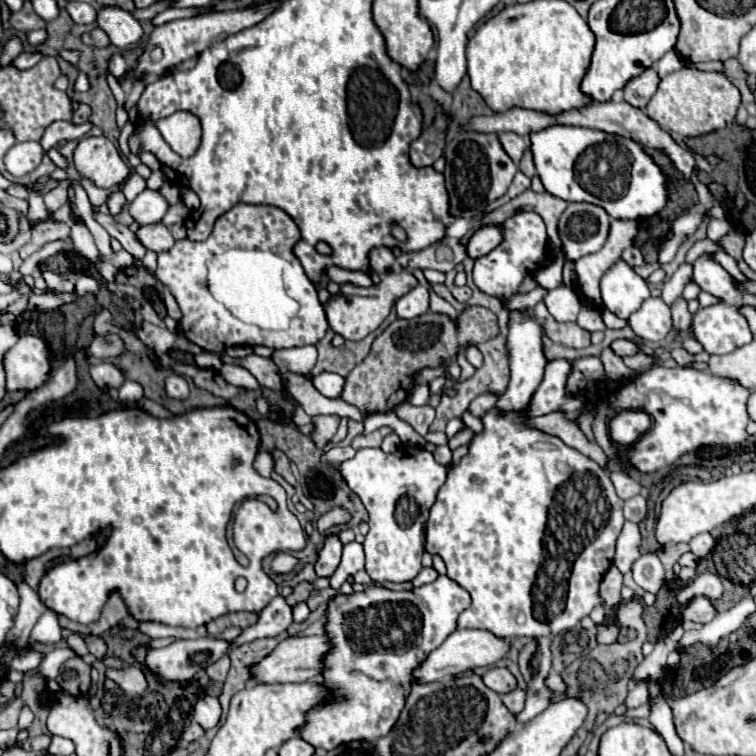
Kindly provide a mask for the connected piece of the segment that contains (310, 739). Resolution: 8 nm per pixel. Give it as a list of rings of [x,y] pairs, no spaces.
[[[440,575],[434,583],[416,587],[412,591],[392,591],[386,587],[368,585],[362,593],[336,593],[328,601],[324,625],[324,635],[330,643],[330,651],[322,659],[322,683],[326,689],[330,689],[330,695],[326,703],[306,713],[306,723],[298,727],[298,735],[306,743],[322,747],[326,751],[352,741],[370,743],[384,737],[394,727],[406,703],[404,689],[414,685],[414,667],[418,667],[418,663],[422,663],[422,659],[426,659],[426,655],[434,651],[434,647],[440,647],[444,639],[456,631],[458,615],[466,607],[470,607],[470,593],[446,575]]]

